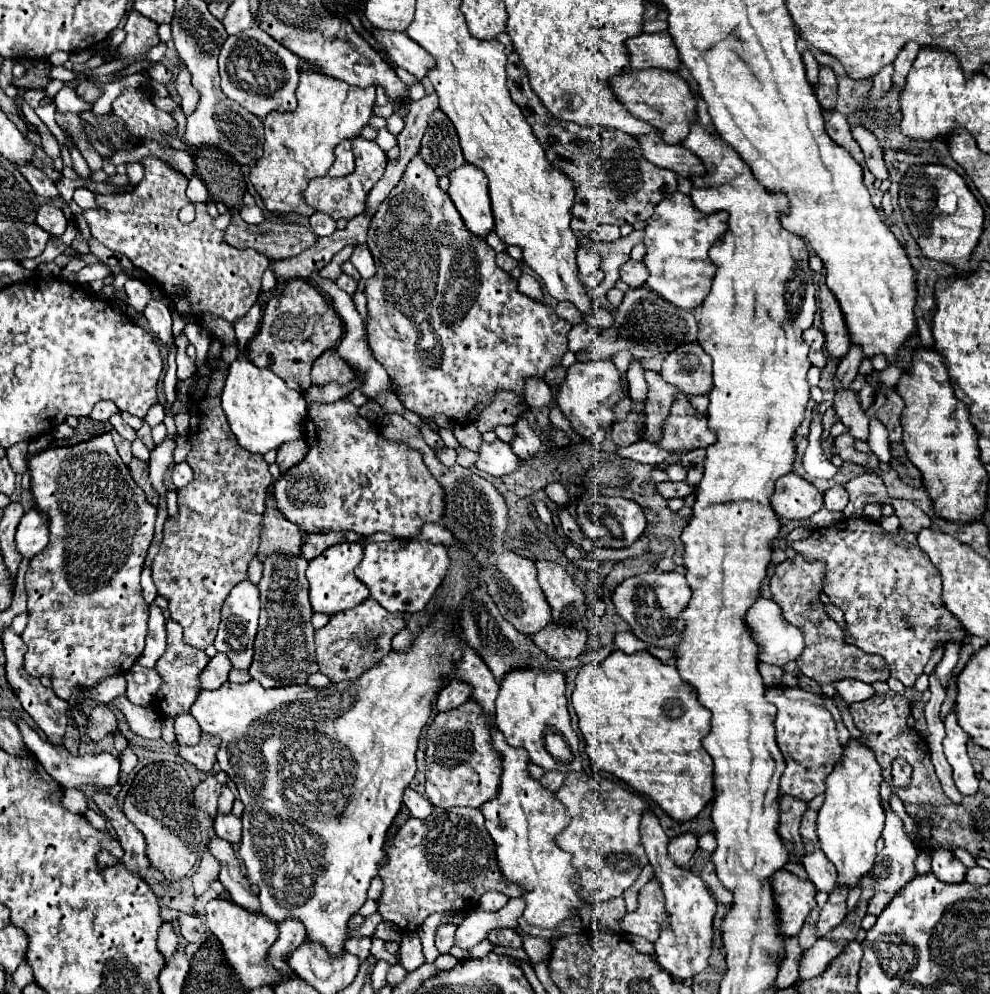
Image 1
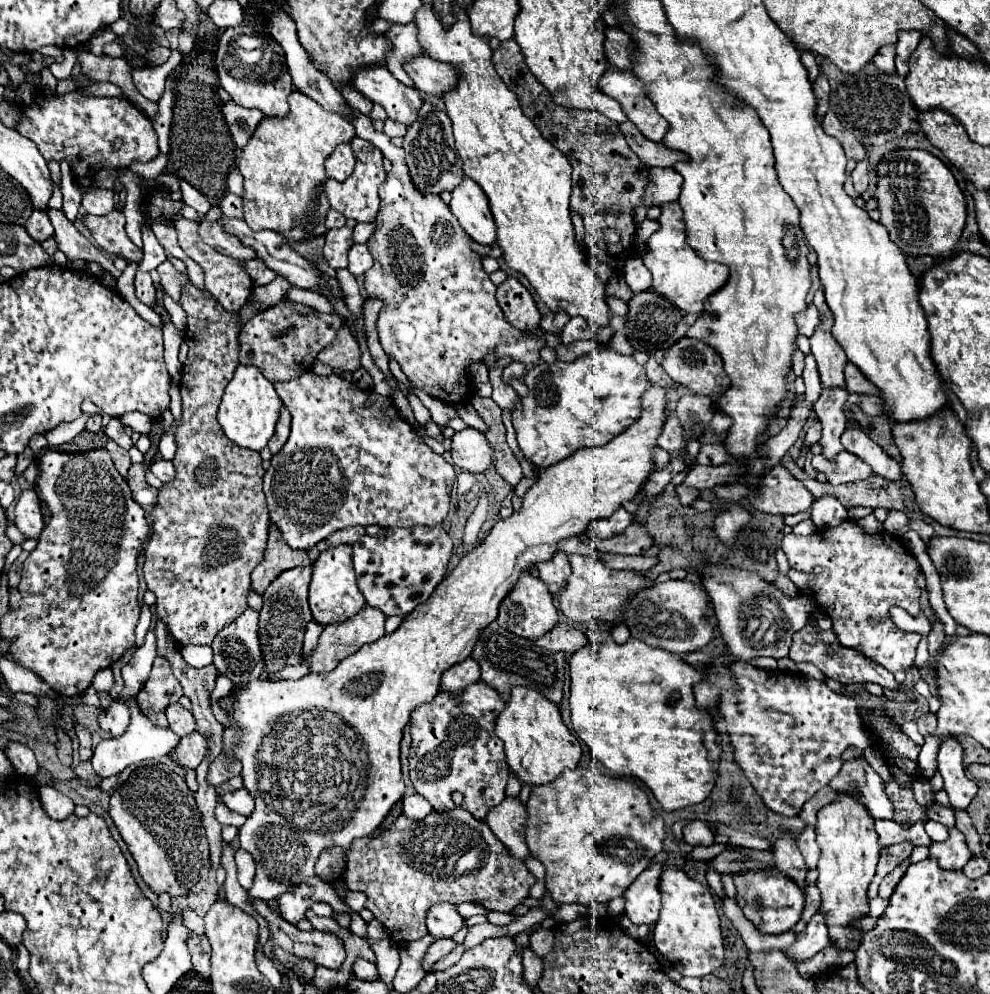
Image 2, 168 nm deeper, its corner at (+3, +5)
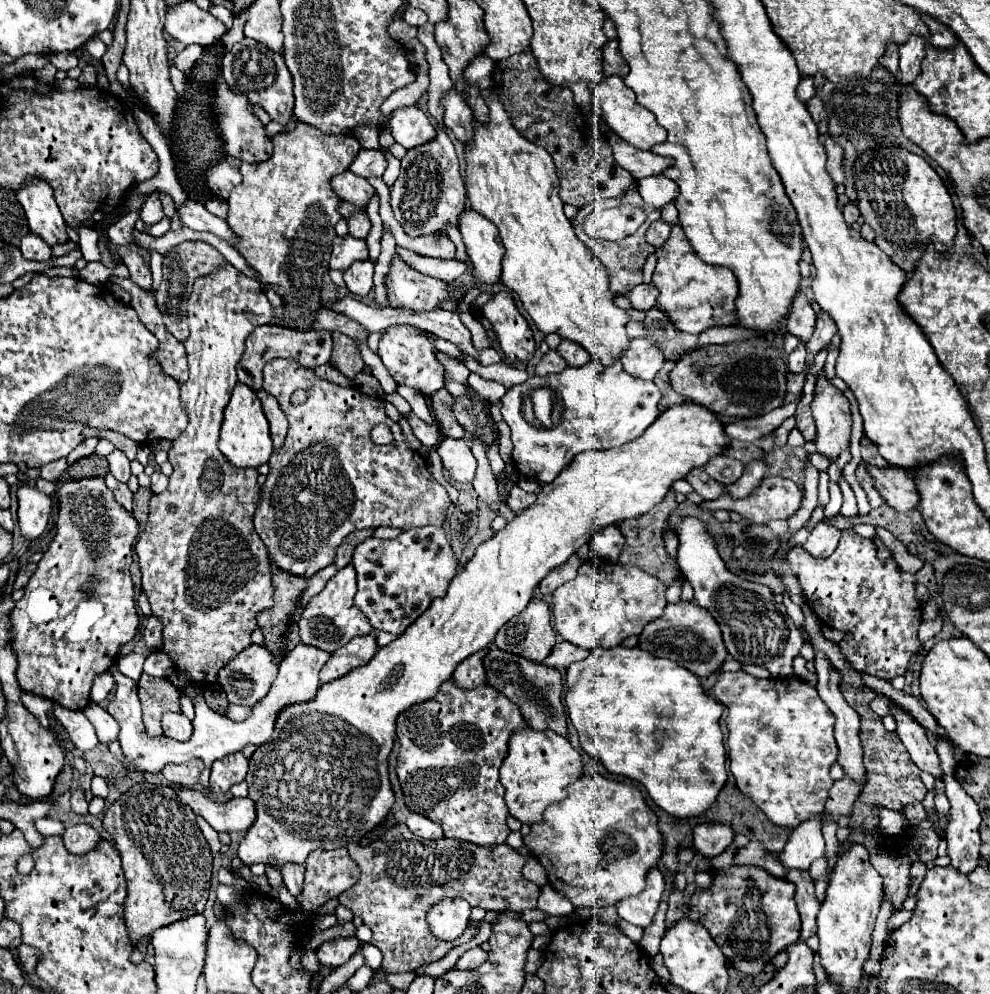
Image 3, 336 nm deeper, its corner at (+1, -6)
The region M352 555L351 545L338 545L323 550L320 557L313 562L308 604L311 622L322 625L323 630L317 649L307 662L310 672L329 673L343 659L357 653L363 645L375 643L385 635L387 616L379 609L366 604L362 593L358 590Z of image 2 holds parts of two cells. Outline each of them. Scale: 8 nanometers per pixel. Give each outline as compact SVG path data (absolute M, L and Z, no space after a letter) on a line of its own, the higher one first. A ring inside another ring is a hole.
M338 545L338 547L323 550L320 557L313 562L308 595L311 622L322 625L323 628L330 624L342 624L357 616L357 613L367 605L362 593L358 590L352 555L351 545Z
M364 606L357 616L350 620L344 621L342 624L330 624L323 628L318 641L317 649L314 650L313 656L309 657L307 665L310 672L329 673L333 671L337 665L346 659L349 655L357 653L363 645L367 643L375 643L385 635L386 614L375 609L375 607Z

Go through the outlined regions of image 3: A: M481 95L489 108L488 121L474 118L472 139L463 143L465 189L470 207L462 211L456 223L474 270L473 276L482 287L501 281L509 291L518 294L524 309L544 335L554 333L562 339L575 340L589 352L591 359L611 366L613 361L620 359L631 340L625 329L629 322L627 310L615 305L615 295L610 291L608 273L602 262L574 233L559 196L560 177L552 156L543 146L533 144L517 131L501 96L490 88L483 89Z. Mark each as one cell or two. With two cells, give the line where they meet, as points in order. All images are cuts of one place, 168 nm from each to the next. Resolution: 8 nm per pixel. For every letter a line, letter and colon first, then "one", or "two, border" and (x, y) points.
A: two, border (470, 207), (497, 227), (504, 248), (500, 260), (500, 280)

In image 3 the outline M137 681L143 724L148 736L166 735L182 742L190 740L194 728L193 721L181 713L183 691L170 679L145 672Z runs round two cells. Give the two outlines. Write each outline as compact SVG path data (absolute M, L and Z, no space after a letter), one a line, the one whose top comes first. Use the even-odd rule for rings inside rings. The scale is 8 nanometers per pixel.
M145 672L137 681L145 732L152 737L163 736L162 717L167 712L181 713L183 691L174 686L170 679Z
M167 712L162 717L161 723L164 735L173 740L188 741L194 732L193 721L190 721L182 713Z

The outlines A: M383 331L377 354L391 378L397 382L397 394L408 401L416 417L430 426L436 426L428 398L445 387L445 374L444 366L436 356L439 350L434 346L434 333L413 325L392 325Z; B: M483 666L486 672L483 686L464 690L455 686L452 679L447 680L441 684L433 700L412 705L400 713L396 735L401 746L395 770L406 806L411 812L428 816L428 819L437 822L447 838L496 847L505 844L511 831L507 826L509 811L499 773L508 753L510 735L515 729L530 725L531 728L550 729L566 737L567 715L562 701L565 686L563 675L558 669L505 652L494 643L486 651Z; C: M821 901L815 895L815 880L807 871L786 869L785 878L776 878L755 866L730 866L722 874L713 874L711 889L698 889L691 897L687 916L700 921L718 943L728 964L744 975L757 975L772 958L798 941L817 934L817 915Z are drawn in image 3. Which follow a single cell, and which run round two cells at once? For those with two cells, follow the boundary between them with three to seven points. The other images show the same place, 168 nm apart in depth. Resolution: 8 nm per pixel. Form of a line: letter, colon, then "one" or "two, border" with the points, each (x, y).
A: two, border (397, 385), (403, 384), (413, 387), (427, 398)
B: two, border (485, 683), (495, 687), (505, 695), (518, 708), (523, 720), (527, 724)
C: two, border (784, 878), (794, 885), (794, 900), (800, 917), (799, 940)

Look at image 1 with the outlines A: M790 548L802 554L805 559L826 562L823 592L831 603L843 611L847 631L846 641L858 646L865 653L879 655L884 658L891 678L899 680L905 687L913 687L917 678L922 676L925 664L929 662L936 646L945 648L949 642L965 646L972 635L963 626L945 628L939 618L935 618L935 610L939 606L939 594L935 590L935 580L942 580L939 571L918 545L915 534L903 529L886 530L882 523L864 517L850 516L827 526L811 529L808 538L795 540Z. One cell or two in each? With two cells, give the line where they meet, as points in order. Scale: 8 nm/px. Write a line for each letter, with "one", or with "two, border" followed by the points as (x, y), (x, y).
A: one

